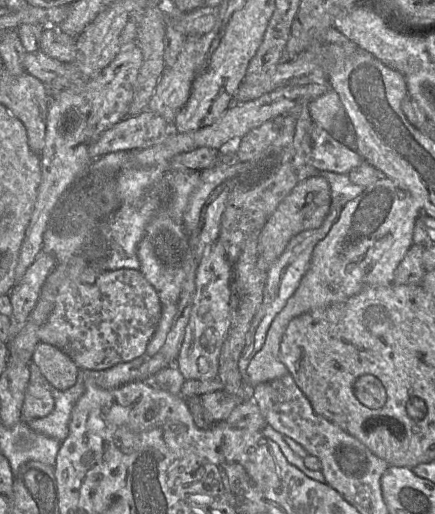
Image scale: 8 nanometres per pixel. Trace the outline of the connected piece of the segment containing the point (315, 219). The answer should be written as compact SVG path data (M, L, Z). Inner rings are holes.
M312 176L293 188L277 206L259 233L259 267L268 270L285 250L289 241L298 233L319 227L330 208L331 191L328 181L320 176Z

